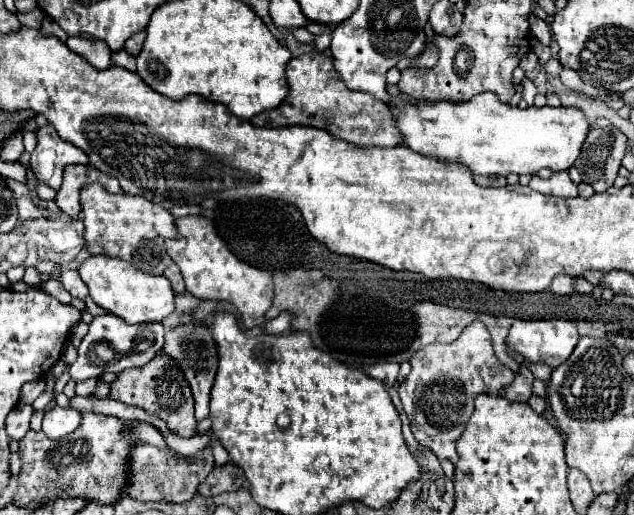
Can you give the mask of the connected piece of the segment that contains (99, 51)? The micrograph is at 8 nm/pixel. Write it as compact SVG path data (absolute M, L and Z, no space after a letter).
M79 34L79 36L75 36L75 38L69 38L69 40L67 40L67 46L69 46L75 54L83 56L87 62L91 62L91 64L93 64L95 68L99 68L99 70L105 70L105 68L111 66L111 50L109 50L109 46L107 46L103 40L99 40L99 38L91 38L91 36Z

